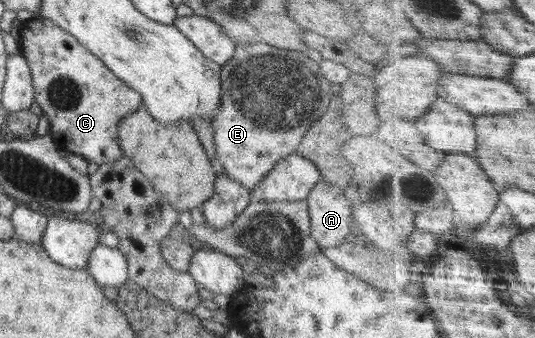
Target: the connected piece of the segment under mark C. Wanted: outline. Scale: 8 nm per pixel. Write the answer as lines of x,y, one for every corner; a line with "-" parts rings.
39,16
21,21
20,52
27,59
30,66
33,88
35,89
34,102
42,108
42,112
48,116
50,122
49,135
53,142
57,143
62,152
79,154
89,163
113,164
125,157
121,145
119,145
119,122
133,110
143,105
141,95
133,90
125,82
121,81
97,55
85,49
81,43
69,31
61,28
53,22
46,22

